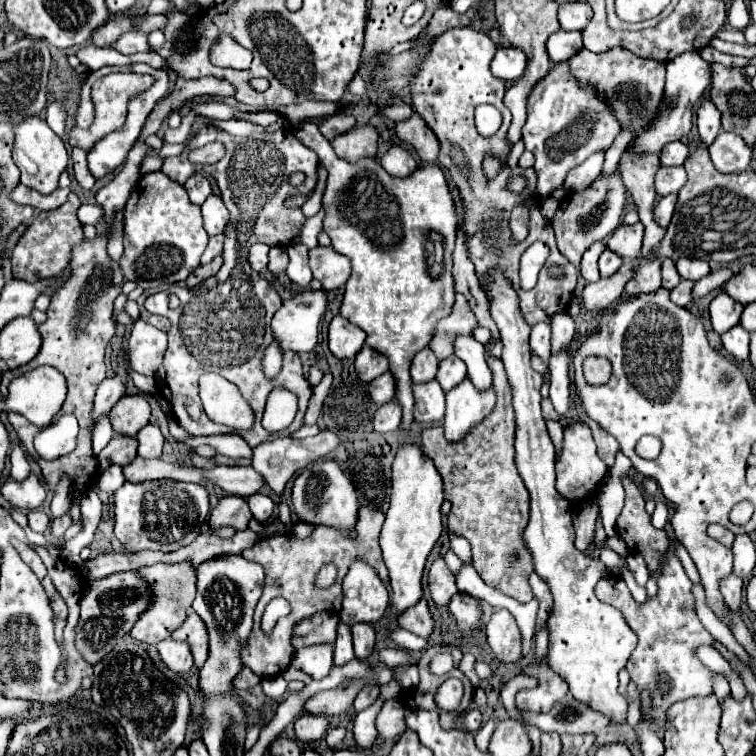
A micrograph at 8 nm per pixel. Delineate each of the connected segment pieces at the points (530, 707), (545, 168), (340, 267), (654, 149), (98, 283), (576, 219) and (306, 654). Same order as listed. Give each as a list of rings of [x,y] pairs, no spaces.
[[[547,663],[543,665],[527,665],[525,673],[533,675],[539,679],[539,685],[535,689],[523,689],[517,693],[517,707],[519,711],[531,711],[531,713],[541,713],[549,711],[555,701],[563,699],[569,692],[569,686],[557,673],[553,673]]]
[[[567,63],[553,65],[553,69],[533,87],[527,103],[527,121],[523,125],[525,149],[535,155],[533,169],[537,171],[537,199],[547,197],[561,187],[569,169],[581,165],[593,153],[609,149],[619,131],[619,121],[595,91],[577,87]]]
[[[317,245],[309,251],[309,267],[313,277],[323,283],[325,291],[333,291],[341,287],[351,275],[351,261],[339,255],[333,247]]]
[[[687,51],[675,57],[667,63],[667,85],[665,85],[665,97],[659,107],[659,115],[651,129],[647,129],[633,145],[633,153],[661,153],[663,145],[671,141],[679,141],[683,135],[691,129],[691,113],[693,105],[703,97],[705,89],[711,83],[710,64],[701,58],[698,51]]]
[[[97,235],[95,241],[83,241],[81,245],[77,245],[73,249],[73,257],[71,257],[71,265],[69,265],[71,275],[53,293],[51,305],[47,309],[47,321],[39,325],[39,333],[43,337],[41,351],[27,365],[13,369],[13,371],[7,371],[1,377],[1,393],[3,395],[7,395],[7,385],[15,375],[23,375],[25,371],[33,371],[39,365],[51,365],[59,373],[63,373],[67,379],[67,399],[61,407],[61,413],[73,413],[79,421],[79,427],[81,427],[79,447],[73,453],[63,455],[55,461],[41,459],[33,447],[33,437],[37,435],[37,427],[31,425],[21,415],[9,413],[9,421],[11,421],[13,429],[17,431],[19,441],[27,447],[27,453],[39,463],[43,479],[51,491],[55,491],[55,485],[61,481],[61,473],[67,467],[77,467],[77,477],[69,477],[71,491],[77,495],[87,493],[87,489],[91,489],[91,485],[95,483],[95,477],[99,473],[97,459],[93,457],[93,449],[91,449],[91,427],[93,427],[91,425],[91,407],[93,407],[93,399],[95,399],[95,391],[97,391],[99,383],[107,377],[105,347],[111,341],[111,337],[115,335],[115,323],[111,321],[111,311],[113,311],[113,301],[115,301],[115,297],[121,295],[121,287],[125,283],[121,269],[119,269],[119,263],[115,263],[107,255],[105,247],[107,247],[107,237]]]
[[[615,173],[611,177],[599,177],[593,185],[589,185],[581,193],[569,193],[561,205],[555,217],[551,219],[551,225],[555,229],[557,237],[557,247],[559,251],[575,265],[579,267],[583,253],[589,249],[593,241],[607,239],[619,225],[623,217],[623,207],[625,207],[625,187],[621,181],[621,175]]]
[[[313,645],[313,647],[299,649],[299,651],[295,651],[291,665],[319,681],[319,679],[327,677],[329,669],[333,667],[333,647],[331,645]]]

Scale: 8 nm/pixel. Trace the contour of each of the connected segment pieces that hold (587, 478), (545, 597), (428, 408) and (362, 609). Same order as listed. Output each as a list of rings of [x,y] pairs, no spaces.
[[[575,421],[563,429],[563,449],[555,461],[555,469],[557,469],[555,487],[571,505],[595,495],[595,489],[599,489],[599,485],[603,483],[607,475],[607,465],[599,459],[595,451],[595,441],[591,437],[589,425]]]
[[[535,573],[529,575],[529,585],[533,589],[535,599],[539,601],[539,611],[537,611],[537,619],[535,619],[535,633],[537,633],[547,623],[547,617],[549,617],[549,611],[551,611],[551,591],[545,585],[545,581]]]
[[[433,379],[429,383],[413,385],[415,395],[415,421],[419,423],[441,423],[445,415],[445,391]]]
[[[355,559],[343,581],[343,609],[339,619],[343,623],[377,623],[387,607],[389,593],[381,583],[377,571],[363,559]]]

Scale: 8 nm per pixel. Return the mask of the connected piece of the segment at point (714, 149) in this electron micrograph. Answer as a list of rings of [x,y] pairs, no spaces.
[[[719,133],[713,145],[707,147],[711,161],[717,171],[721,173],[741,173],[749,167],[751,161],[751,149],[739,139],[739,135],[731,133]]]

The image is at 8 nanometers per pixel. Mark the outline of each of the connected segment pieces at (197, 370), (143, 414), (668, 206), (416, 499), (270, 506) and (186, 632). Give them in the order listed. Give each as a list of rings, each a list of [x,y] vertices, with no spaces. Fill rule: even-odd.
[[[205,127],[195,137],[187,141],[187,147],[177,157],[167,157],[163,163],[163,173],[177,183],[185,183],[197,171],[205,171],[215,177],[221,197],[231,213],[231,221],[225,227],[225,249],[223,249],[223,267],[213,277],[207,287],[207,293],[201,289],[187,289],[179,287],[181,307],[171,315],[171,329],[169,329],[169,347],[163,357],[163,365],[157,373],[159,393],[171,403],[171,411],[177,423],[193,437],[197,435],[211,435],[221,433],[221,425],[215,425],[207,419],[203,405],[199,401],[199,377],[207,371],[221,373],[225,379],[239,387],[245,401],[255,413],[255,423],[249,431],[243,431],[245,441],[255,447],[263,441],[275,439],[279,435],[291,435],[293,431],[303,427],[303,417],[307,411],[307,403],[311,397],[311,385],[303,375],[303,363],[297,353],[287,351],[283,357],[281,379],[265,379],[261,371],[261,357],[267,343],[273,341],[271,333],[271,317],[281,307],[281,295],[277,287],[261,277],[257,271],[251,269],[247,253],[255,243],[267,243],[268,246],[289,247],[301,242],[301,229],[305,223],[305,215],[301,207],[285,207],[289,197],[311,197],[317,187],[317,155],[307,149],[291,131],[279,131],[275,135],[265,135],[263,141],[257,141],[255,147],[247,147],[245,143],[237,143],[227,131],[217,127]],[[207,141],[221,141],[227,147],[227,155],[215,165],[193,165],[187,155],[195,147],[203,147]],[[293,171],[303,171],[307,175],[307,185],[293,189],[289,187],[289,175]],[[273,387],[283,387],[297,395],[299,411],[291,427],[281,433],[267,433],[261,427],[261,417],[265,409],[267,395]]]
[[[125,395],[109,411],[113,431],[117,435],[135,437],[151,419],[151,407],[143,395]]]
[[[667,195],[667,197],[661,197],[655,207],[653,207],[653,219],[657,225],[661,227],[667,227],[671,217],[673,217],[673,209],[675,209],[675,203],[677,203],[677,195]]]
[[[403,443],[391,465],[391,505],[385,515],[381,529],[381,549],[383,561],[391,575],[391,609],[389,617],[401,615],[407,607],[415,605],[421,595],[421,577],[425,559],[437,543],[443,523],[441,523],[441,505],[443,505],[443,481],[433,461],[421,451],[417,443]]]
[[[255,493],[251,495],[249,499],[249,509],[253,513],[253,517],[261,523],[265,523],[271,515],[273,515],[273,509],[275,509],[275,503],[267,497],[267,495],[261,495],[261,493]]]
[[[189,613],[189,617],[183,621],[183,625],[179,629],[173,631],[171,637],[175,641],[185,641],[191,647],[195,667],[201,669],[201,665],[207,659],[209,647],[207,647],[207,629],[205,629],[205,623],[199,619],[199,615]]]

